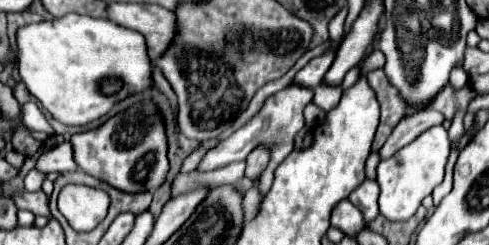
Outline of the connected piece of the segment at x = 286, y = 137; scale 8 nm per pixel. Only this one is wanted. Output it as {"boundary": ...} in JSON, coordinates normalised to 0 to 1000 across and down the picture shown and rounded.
{"boundary":[[[595,343],[587,359],[579,359],[575,376],[550,392],[538,424],[538,441],[501,506],[493,514],[485,539],[476,539],[464,571],[456,571],[448,596],[440,596],[436,612],[427,612],[419,629],[419,645],[407,669],[407,694],[423,702],[423,694],[440,694],[448,678],[472,669],[472,661],[489,661],[501,653],[526,596],[542,596],[554,620],[554,653],[546,669],[546,694],[538,702],[532,727],[530,771],[538,808],[554,767],[554,735],[558,735],[558,702],[562,686],[583,653],[583,637],[599,612],[599,580],[607,539],[624,514],[624,482],[620,482],[620,441],[640,408],[640,367],[624,359],[624,351],[607,351]]]}

